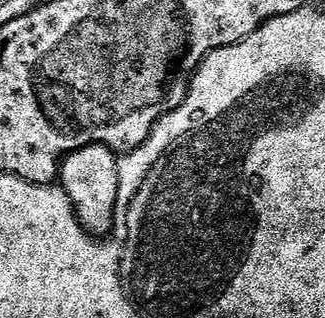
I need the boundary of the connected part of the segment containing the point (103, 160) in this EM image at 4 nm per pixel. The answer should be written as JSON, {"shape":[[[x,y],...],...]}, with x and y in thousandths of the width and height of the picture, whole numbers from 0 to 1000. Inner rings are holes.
{"shape":[[[258,462],[200,491],[182,553],[185,585],[237,670],[237,692],[289,745],[323,745],[348,723],[348,673],[366,607],[366,500],[329,462]]]}

